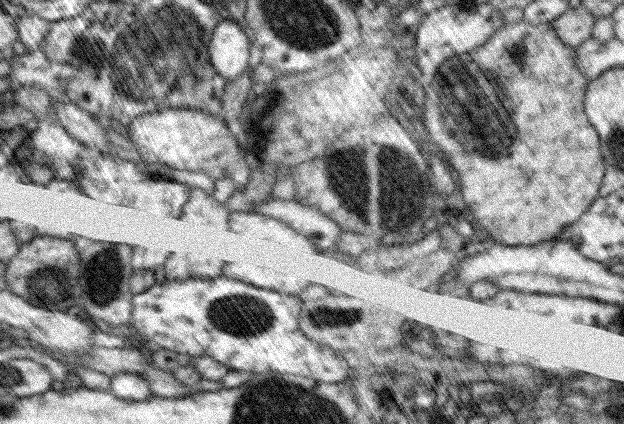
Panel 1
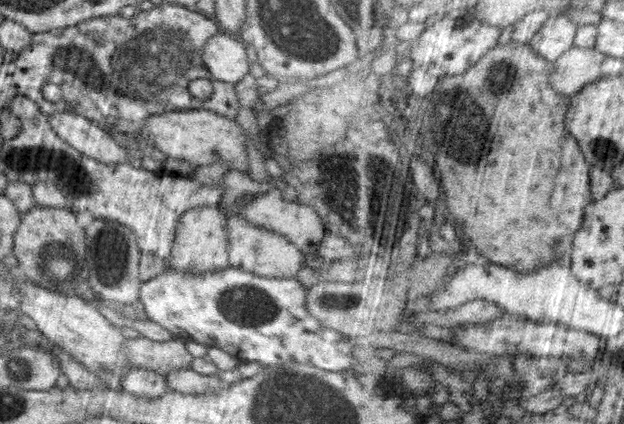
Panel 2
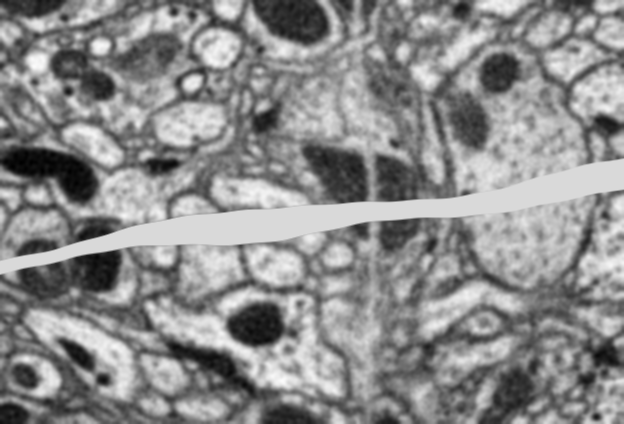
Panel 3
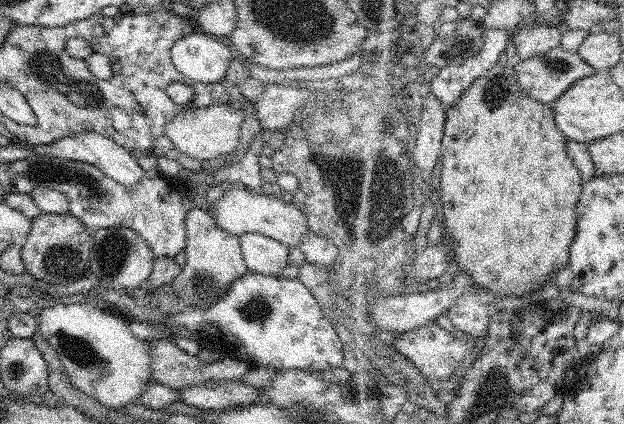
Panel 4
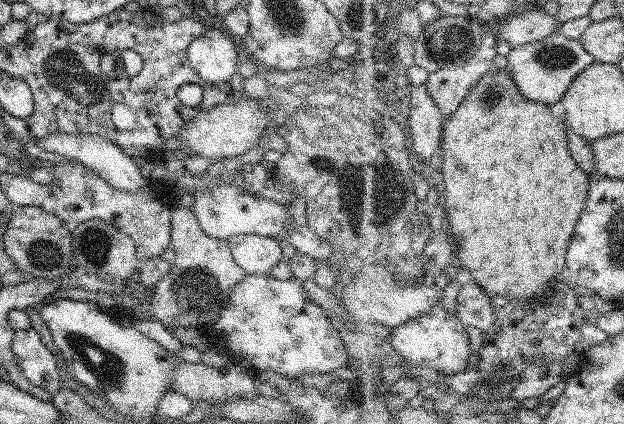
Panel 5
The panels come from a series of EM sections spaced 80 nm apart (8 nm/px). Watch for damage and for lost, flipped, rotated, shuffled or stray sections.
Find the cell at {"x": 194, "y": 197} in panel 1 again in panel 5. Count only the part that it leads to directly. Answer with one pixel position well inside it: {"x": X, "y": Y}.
{"x": 199, "y": 283}

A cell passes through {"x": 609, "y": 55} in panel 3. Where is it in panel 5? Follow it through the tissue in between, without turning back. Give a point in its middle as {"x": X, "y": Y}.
{"x": 544, "y": 71}

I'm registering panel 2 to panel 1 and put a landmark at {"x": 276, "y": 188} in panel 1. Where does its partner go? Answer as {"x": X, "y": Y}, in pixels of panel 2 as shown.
{"x": 278, "y": 191}

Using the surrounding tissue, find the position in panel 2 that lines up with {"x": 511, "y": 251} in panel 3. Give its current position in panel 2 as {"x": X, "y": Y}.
{"x": 504, "y": 240}

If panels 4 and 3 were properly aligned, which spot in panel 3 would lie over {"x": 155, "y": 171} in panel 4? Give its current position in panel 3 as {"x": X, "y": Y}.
{"x": 141, "y": 158}

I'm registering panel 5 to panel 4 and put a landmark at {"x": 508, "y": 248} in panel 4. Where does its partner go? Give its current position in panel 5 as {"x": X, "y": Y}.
{"x": 509, "y": 248}

